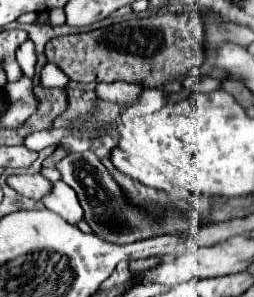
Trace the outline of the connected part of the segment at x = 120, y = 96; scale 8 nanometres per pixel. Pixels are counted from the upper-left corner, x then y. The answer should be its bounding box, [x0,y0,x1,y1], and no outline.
[96,82,142,102]

